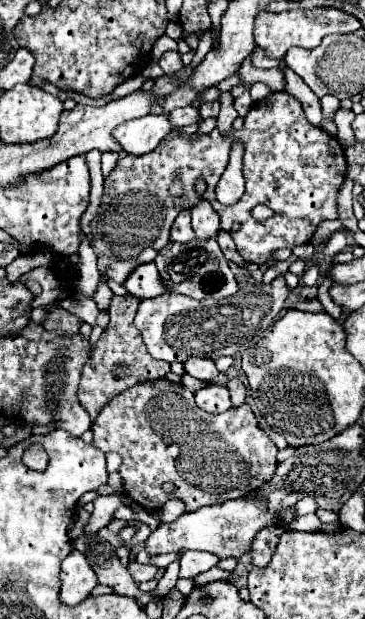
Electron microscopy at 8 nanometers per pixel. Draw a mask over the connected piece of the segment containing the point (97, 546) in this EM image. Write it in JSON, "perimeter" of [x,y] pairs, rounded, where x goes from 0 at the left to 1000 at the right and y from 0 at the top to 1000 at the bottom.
{"perimeter":[[[225,863],[214,872],[197,876],[197,882],[236,898],[252,921],[268,927],[268,940],[307,947],[318,960],[384,966],[384,950],[362,937],[351,918],[329,908],[318,898],[318,885],[296,879],[290,872],[268,869],[268,863]]]}

